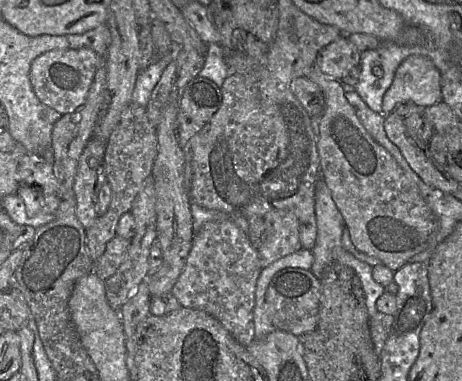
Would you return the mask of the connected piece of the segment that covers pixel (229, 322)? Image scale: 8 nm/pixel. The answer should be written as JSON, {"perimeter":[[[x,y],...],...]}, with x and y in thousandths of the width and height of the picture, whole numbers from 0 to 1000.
{"perimeter":[[[504,580],[446,583],[420,612],[400,698],[370,769],[394,806],[437,814],[470,837],[532,913],[552,882],[552,759],[565,709],[556,656]]]}

